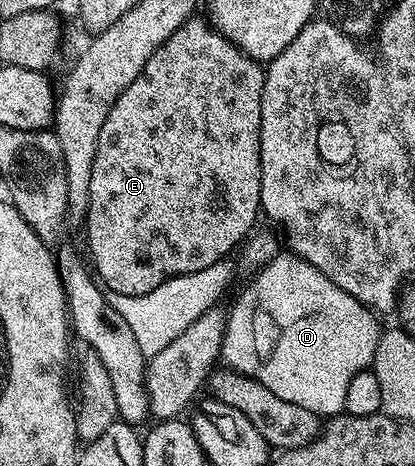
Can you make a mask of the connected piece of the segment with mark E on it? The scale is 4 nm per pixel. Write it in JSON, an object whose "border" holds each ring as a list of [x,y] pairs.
{"border":[[[192,19],[184,23],[145,63],[141,75],[121,91],[101,135],[97,138],[97,156],[93,158],[93,180],[89,183],[89,207],[85,222],[87,249],[91,252],[90,264],[98,280],[112,294],[120,293],[126,297],[145,295],[153,287],[161,287],[169,278],[201,271],[213,263],[230,258],[231,252],[238,250],[246,242],[249,234],[256,228],[255,220],[260,220],[261,210],[261,155],[259,154],[259,136],[261,135],[261,91],[265,69],[260,62],[246,57],[229,39],[225,39],[206,20]]]}

